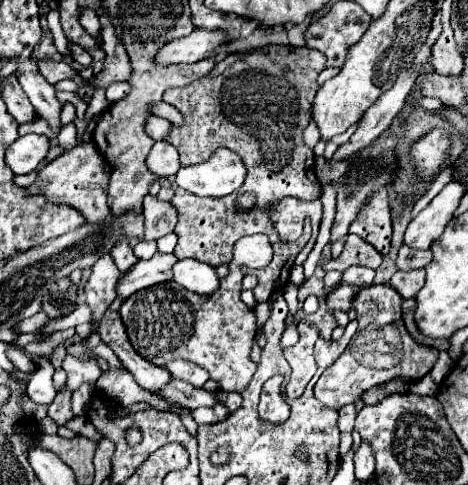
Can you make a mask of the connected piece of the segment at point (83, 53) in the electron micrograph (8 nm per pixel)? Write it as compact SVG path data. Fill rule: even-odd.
M70 43L70 49L72 49L72 59L76 63L80 63L82 67L92 67L92 57L90 57L90 53L86 49L82 49L82 47L74 45L74 43Z

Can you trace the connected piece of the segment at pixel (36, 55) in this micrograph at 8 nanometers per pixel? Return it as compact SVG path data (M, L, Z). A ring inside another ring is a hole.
M46 13L40 17L40 25L42 25L42 41L33 50L31 60L33 59L37 62L37 59L46 59L46 57L54 61L64 59L54 47L54 41L52 41L52 35L50 35L50 29L48 29L48 23L46 23Z

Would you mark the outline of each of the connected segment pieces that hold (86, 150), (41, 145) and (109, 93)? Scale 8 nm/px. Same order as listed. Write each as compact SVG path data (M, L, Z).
M80 143L72 151L64 151L60 157L50 161L38 171L38 177L32 185L26 187L28 195L42 195L48 203L68 205L80 211L86 221L102 221L108 219L112 213L106 205L106 191L108 191L108 171L104 157L100 155L94 143Z
M28 133L24 137L18 137L16 143L8 147L4 161L14 175L20 175L20 173L26 175L38 169L40 161L48 155L48 147L50 147L48 137Z
M117 82L111 84L105 89L106 99L110 103L115 103L120 99L123 99L131 89L131 85L128 82Z

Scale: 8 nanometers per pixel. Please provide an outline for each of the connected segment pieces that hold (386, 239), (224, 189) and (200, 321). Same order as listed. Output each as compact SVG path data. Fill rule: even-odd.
M380 189L370 197L366 207L358 213L356 221L350 225L350 233L366 239L376 251L386 255L390 251L392 223L390 223L390 205L386 189Z
M216 149L216 153L200 163L190 167L180 167L176 173L176 185L186 189L196 197L214 197L234 193L246 179L246 167L242 159L228 149Z
M232 261L230 275L220 281L220 289L210 297L162 283L156 291L146 287L124 299L120 315L136 353L156 367L166 367L172 359L192 361L206 369L220 383L220 389L242 393L256 371L250 361L250 349L258 329L254 311L240 299L242 277L240 263Z

